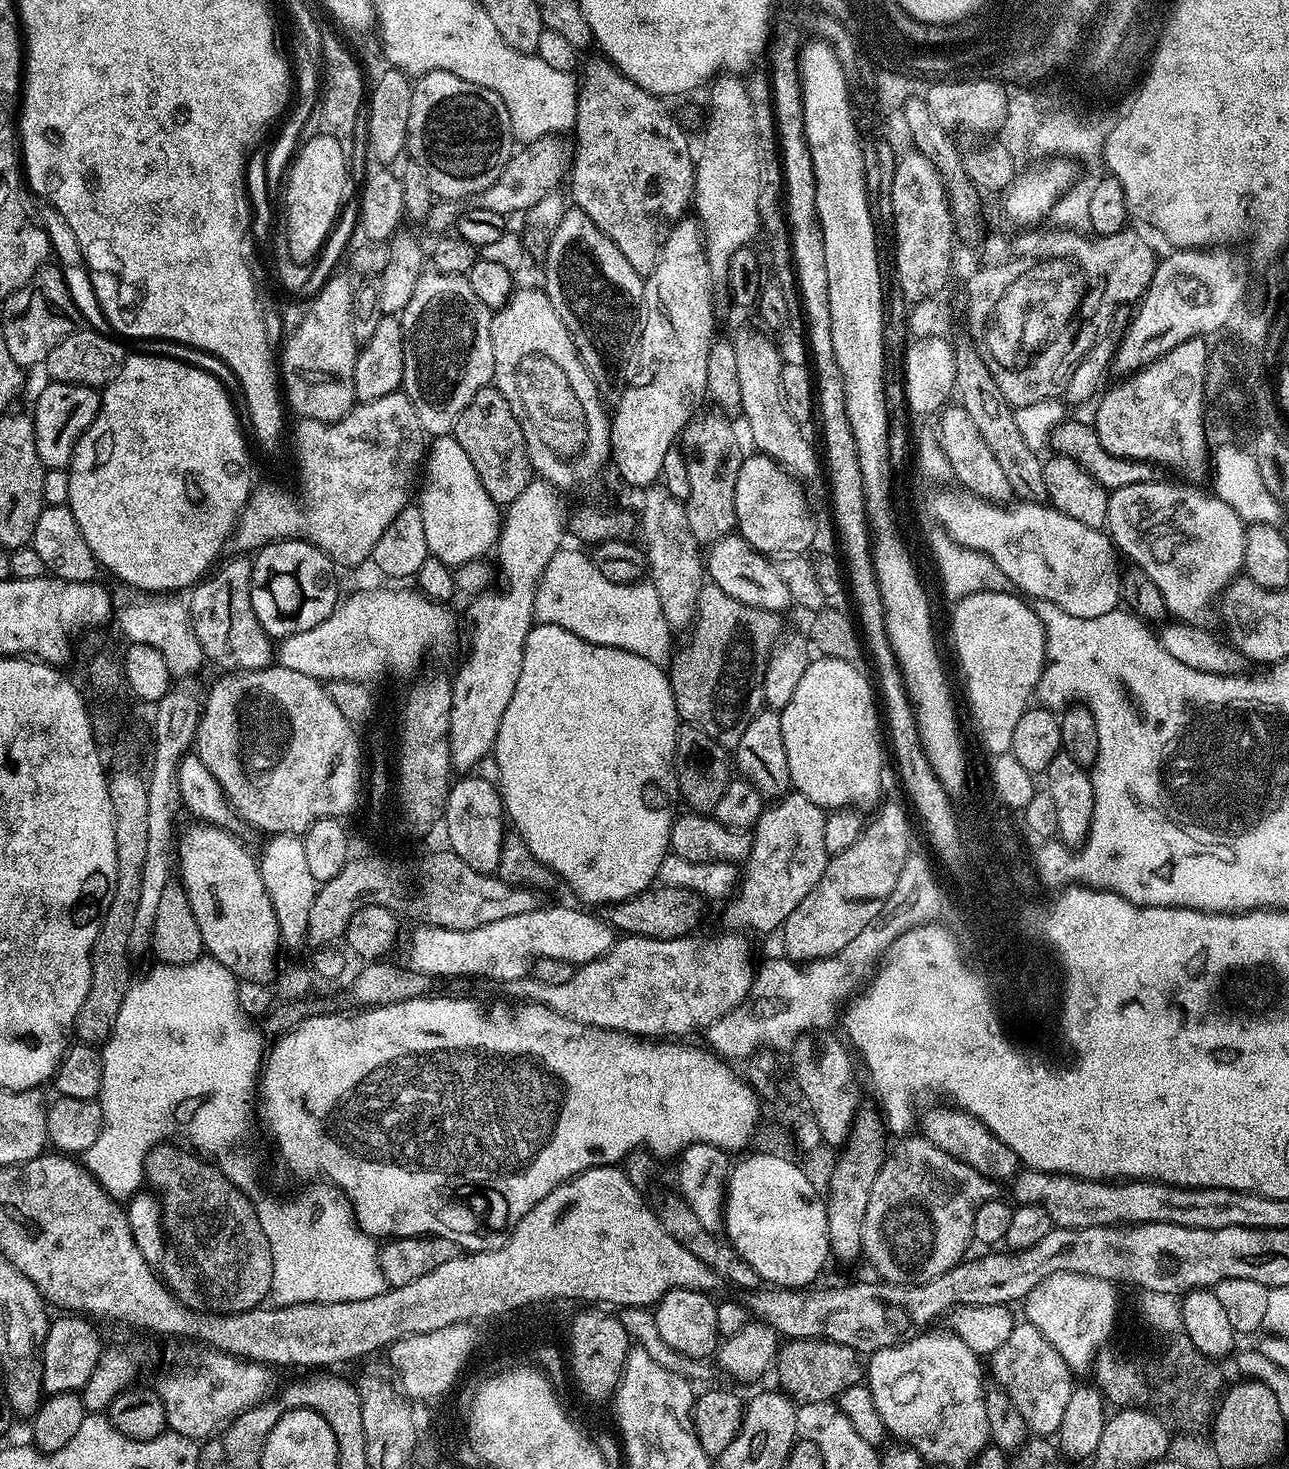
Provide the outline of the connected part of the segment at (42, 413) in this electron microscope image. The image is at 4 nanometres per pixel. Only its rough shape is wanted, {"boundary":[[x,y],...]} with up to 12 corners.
{"boundary":[[45,383],[30,408],[45,469],[67,469],[100,409],[84,384]]}

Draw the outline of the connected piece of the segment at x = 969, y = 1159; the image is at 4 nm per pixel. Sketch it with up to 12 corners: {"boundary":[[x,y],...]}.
{"boundary":[[961,1108],[925,1114],[923,1139],[989,1181],[1011,1177],[1013,1152]]}

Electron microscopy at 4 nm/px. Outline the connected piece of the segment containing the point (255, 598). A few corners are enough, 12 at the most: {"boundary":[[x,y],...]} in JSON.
{"boundary":[[277,540],[252,560],[269,637],[302,634],[338,603],[332,559]]}

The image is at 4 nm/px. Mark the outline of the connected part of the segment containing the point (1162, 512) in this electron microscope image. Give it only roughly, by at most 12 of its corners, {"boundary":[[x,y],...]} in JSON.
{"boundary":[[1159,478],[1111,489],[1106,531],[1177,621],[1243,571],[1243,517]]}

